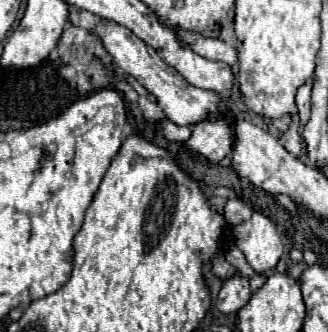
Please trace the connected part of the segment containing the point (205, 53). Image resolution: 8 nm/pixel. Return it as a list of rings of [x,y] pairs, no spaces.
[[[177,31],[177,35],[183,41],[187,41],[195,53],[199,53],[205,59],[221,61],[227,65],[235,65],[235,61],[237,61],[235,47],[223,39],[201,39],[201,35],[189,35],[185,31]]]

